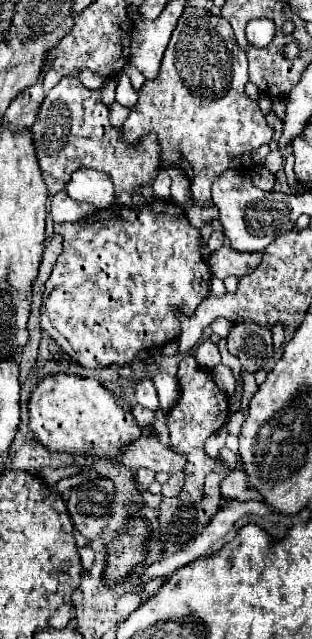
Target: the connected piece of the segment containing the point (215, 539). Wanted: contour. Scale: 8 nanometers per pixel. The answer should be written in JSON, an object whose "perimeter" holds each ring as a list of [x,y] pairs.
{"perimeter":[[[234,500],[234,503],[231,505],[222,508],[222,510],[218,510],[214,516],[212,516],[212,520],[210,520],[210,524],[208,524],[208,528],[204,528],[202,530],[202,534],[198,534],[196,538],[192,538],[184,548],[180,548],[180,550],[176,550],[174,554],[170,554],[170,556],[166,556],[166,558],[162,558],[158,564],[152,564],[150,568],[146,568],[146,576],[150,576],[150,578],[158,578],[158,576],[172,576],[178,568],[182,568],[182,566],[188,566],[190,562],[194,562],[194,560],[198,560],[198,558],[206,558],[206,556],[214,556],[224,544],[228,544],[234,536],[236,536],[236,530],[234,530],[234,520],[238,520],[240,516],[244,516],[246,514],[259,514],[260,516],[274,516],[275,513],[262,501],[250,500],[248,502],[239,502]]]}

